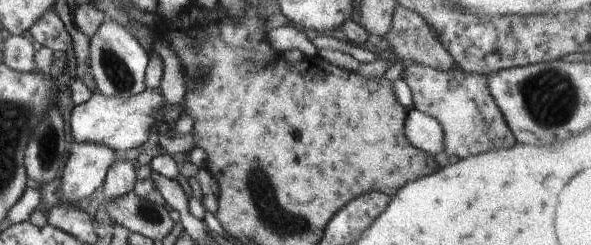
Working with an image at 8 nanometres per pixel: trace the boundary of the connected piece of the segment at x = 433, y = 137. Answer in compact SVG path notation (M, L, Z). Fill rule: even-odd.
M416 109L407 111L404 134L406 134L410 144L431 155L444 150L444 130L442 130L442 126L434 118L430 118L430 116L426 116Z

